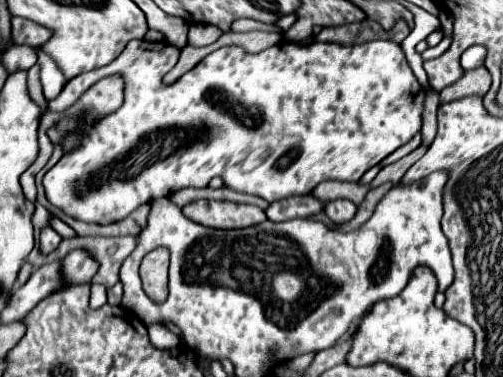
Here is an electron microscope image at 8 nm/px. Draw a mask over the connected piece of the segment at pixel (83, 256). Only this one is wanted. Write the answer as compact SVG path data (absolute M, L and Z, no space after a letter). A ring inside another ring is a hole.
M73 250L71 254L67 254L61 260L63 266L63 276L67 278L65 282L69 282L69 286L77 286L77 284L87 284L91 282L93 274L97 272L97 262L95 258L87 252L87 250Z

